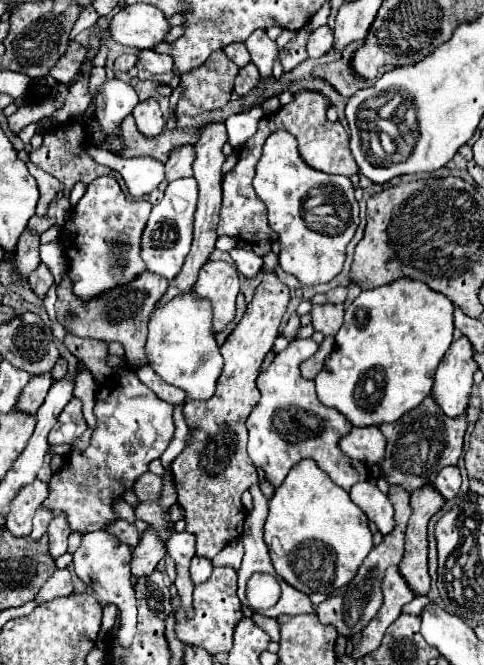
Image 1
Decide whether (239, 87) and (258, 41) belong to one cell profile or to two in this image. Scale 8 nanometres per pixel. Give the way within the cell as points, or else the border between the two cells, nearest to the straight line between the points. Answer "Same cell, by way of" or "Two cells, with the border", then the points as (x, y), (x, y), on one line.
Two cells, with the border (251, 62), (254, 63), (254, 65), (257, 67), (257, 70), (260, 72), (261, 78), (263, 80)

